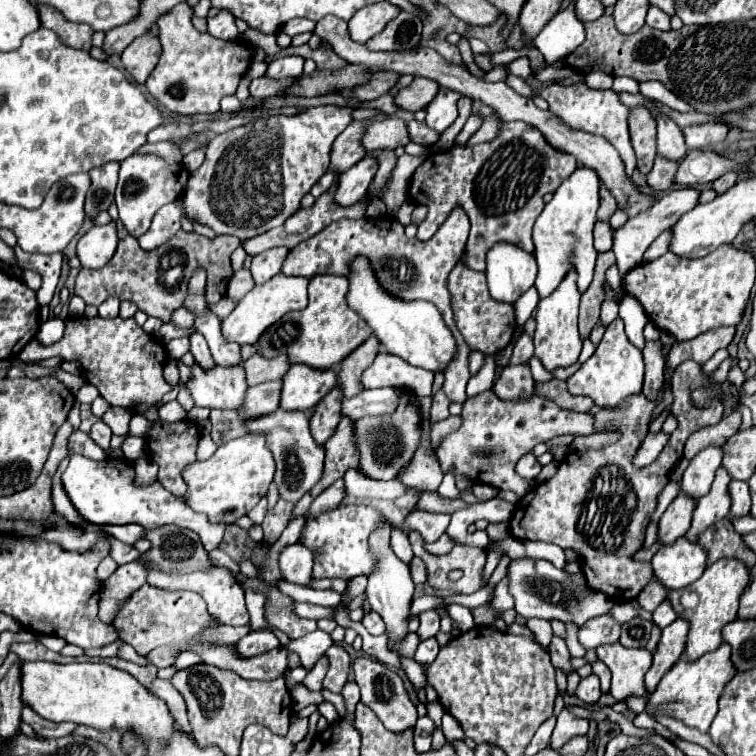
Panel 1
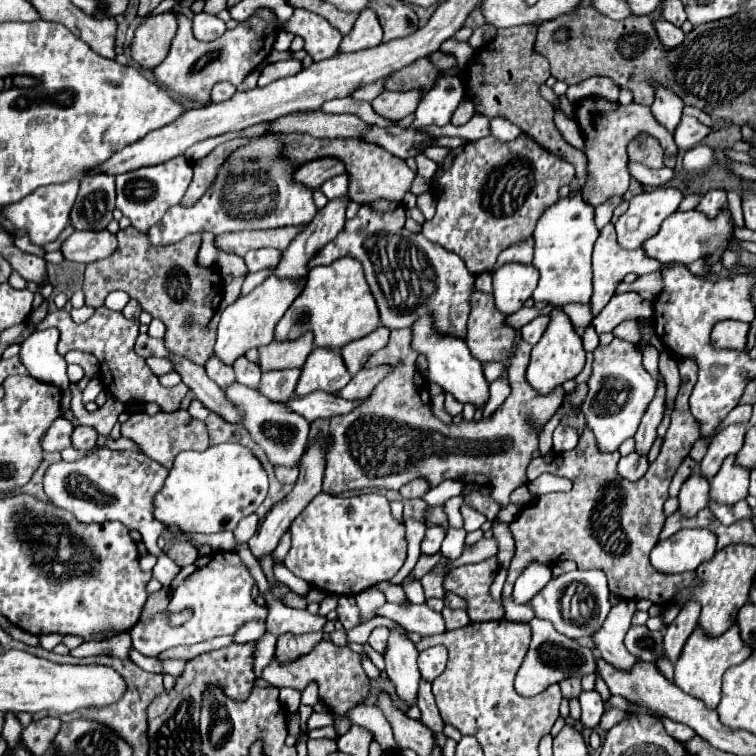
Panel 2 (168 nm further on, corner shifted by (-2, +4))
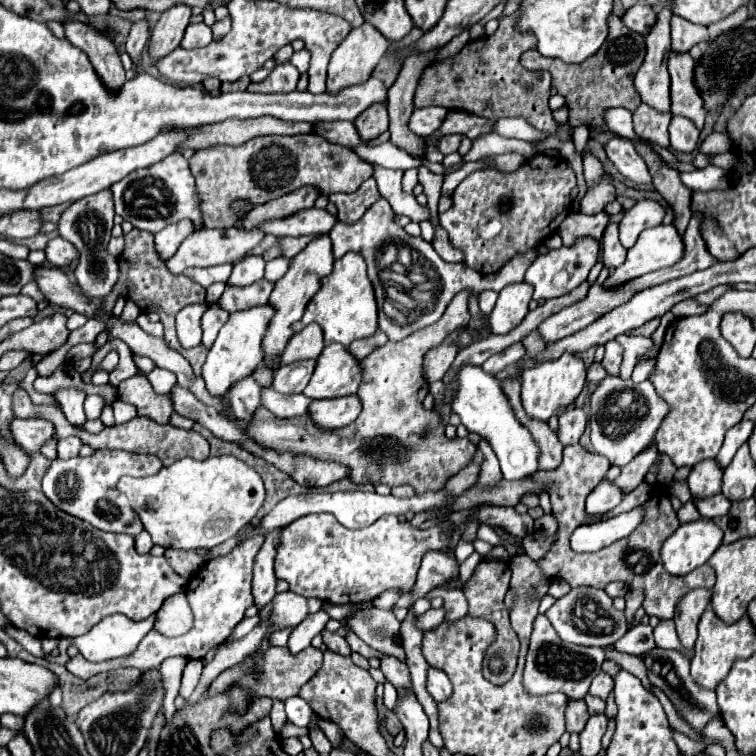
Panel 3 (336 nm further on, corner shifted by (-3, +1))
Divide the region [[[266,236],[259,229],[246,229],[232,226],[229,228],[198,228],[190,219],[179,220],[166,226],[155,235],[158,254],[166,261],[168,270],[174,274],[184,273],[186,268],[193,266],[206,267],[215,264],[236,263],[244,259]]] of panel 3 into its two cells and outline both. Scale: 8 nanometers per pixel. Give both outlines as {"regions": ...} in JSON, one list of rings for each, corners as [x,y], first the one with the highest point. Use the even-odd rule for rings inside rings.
{"regions":[[[[190,219],[179,220],[166,226],[155,235],[155,245],[158,254],[165,260],[172,258],[182,241],[198,230],[196,224]]],[[[232,226],[229,228],[198,228],[196,232],[187,236],[177,252],[166,261],[168,270],[174,274],[184,273],[186,268],[193,266],[206,267],[215,264],[236,263],[244,259],[246,254],[252,250],[266,236],[259,229],[246,229],[244,227]]]]}

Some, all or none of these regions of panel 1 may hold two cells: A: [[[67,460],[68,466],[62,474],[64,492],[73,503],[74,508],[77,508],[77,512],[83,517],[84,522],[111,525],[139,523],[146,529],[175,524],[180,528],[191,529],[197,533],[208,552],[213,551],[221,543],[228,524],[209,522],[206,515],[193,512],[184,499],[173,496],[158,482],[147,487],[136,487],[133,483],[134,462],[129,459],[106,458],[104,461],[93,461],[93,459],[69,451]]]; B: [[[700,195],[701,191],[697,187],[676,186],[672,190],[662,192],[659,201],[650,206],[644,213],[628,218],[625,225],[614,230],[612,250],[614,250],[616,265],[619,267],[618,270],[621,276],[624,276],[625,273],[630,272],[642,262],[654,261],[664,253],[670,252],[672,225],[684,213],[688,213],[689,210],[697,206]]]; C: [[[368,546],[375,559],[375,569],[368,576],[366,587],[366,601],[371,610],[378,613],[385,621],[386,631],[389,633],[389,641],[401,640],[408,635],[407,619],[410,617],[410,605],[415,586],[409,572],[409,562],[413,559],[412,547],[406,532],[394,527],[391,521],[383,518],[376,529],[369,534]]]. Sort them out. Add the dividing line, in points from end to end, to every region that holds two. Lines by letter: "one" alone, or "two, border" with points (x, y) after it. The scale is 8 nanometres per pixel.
A: one
B: two, border (670, 229), (667, 228), (647, 247), (643, 253), (643, 261)
C: two, border (393, 526), (390, 533), (390, 546), (407, 564)

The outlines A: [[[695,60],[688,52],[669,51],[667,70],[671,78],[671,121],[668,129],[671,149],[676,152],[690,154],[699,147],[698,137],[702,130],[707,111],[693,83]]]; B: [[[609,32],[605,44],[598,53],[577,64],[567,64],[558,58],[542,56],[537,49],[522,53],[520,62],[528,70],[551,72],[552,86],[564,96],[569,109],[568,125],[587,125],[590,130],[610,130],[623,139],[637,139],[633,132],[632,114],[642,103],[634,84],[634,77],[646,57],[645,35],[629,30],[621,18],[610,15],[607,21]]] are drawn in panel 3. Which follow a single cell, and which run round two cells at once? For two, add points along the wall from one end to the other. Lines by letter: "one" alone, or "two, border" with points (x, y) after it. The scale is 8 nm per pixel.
A: two, border (671, 115), (678, 114), (687, 117), (699, 131)
B: two, border (632, 113), (623, 106), (607, 108), (602, 113), (603, 122), (607, 128)

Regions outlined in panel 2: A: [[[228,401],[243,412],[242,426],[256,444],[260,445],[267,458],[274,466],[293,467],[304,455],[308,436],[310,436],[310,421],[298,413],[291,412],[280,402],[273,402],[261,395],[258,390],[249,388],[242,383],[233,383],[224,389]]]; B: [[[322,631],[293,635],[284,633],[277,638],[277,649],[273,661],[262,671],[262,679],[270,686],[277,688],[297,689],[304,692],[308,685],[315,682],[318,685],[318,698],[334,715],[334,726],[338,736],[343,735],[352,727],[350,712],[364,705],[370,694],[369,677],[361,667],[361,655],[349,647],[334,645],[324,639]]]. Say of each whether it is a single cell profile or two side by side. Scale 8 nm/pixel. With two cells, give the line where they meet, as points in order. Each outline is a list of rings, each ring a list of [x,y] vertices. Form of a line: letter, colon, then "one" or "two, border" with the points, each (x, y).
A: one
B: two, border (323, 639), (309, 652), (295, 660), (279, 663), (274, 659)

